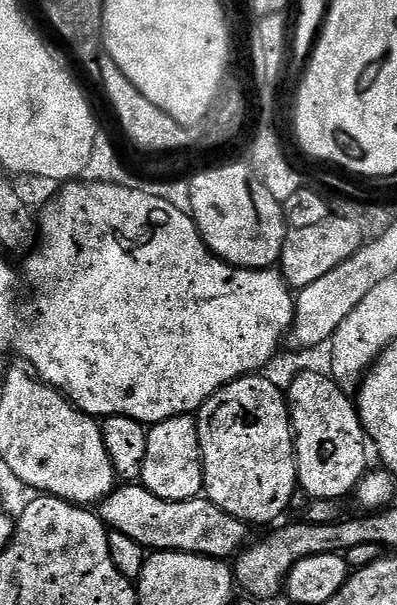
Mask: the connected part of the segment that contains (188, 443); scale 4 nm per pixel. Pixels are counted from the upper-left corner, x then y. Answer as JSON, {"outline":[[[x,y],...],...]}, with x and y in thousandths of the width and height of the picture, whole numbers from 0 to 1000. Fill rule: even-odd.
{"outline":[[[486,688],[436,689],[373,709],[373,745],[353,790],[383,818],[426,828],[471,828],[511,813],[509,747],[499,731],[499,698]]]}

